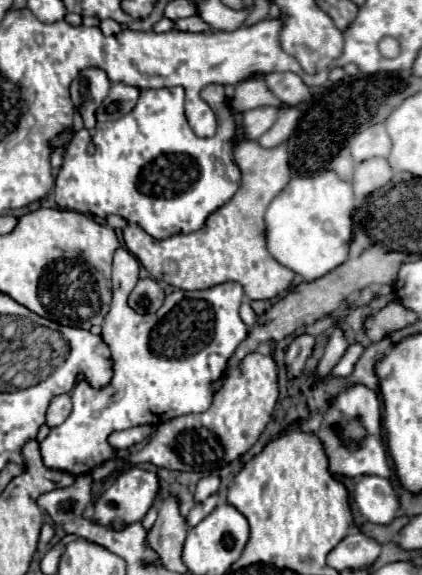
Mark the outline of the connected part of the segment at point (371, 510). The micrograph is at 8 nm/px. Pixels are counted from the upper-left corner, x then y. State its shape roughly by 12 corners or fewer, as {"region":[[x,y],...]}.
{"region":[[363,476],[353,500],[365,520],[389,524],[399,500],[387,478]]}

